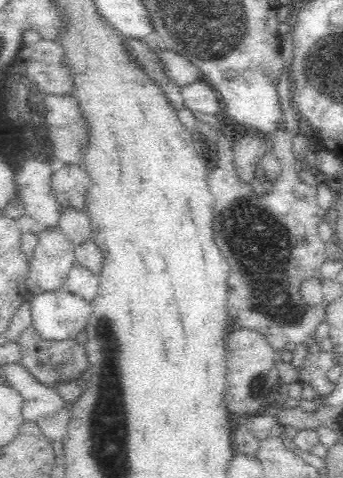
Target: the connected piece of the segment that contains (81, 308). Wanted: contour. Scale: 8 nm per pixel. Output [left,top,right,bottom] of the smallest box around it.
[30,291,92,341]

